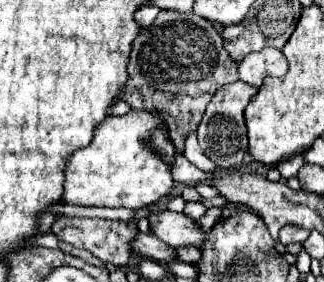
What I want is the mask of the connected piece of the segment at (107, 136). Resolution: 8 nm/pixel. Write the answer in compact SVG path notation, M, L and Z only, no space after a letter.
M131 110L125 116L109 116L97 126L91 144L75 150L67 162L63 202L79 206L125 206L133 210L145 208L173 192L173 160L175 146L157 112Z

